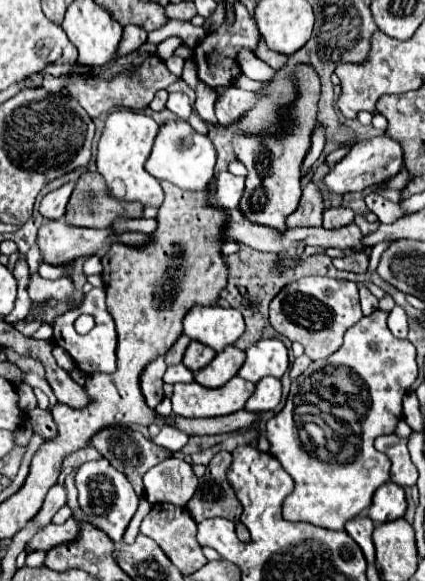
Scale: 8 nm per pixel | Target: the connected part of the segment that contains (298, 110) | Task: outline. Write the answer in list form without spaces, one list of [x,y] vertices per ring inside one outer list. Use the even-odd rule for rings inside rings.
[[[299,66],[297,76],[299,76],[301,94],[299,94],[299,98],[295,100],[295,104],[287,112],[287,120],[289,120],[287,122],[287,134],[283,134],[279,138],[273,138],[273,136],[243,136],[243,134],[235,132],[235,136],[233,136],[235,154],[247,166],[247,170],[249,170],[249,176],[245,180],[245,192],[243,192],[241,202],[239,202],[239,210],[241,210],[241,214],[249,222],[269,226],[269,228],[273,228],[277,232],[285,232],[287,230],[285,220],[287,220],[289,214],[293,214],[297,210],[299,196],[301,196],[301,162],[303,162],[305,154],[311,148],[311,132],[315,128],[315,116],[317,116],[319,78],[317,78],[317,74],[313,74],[313,68],[309,68],[309,66]]]

